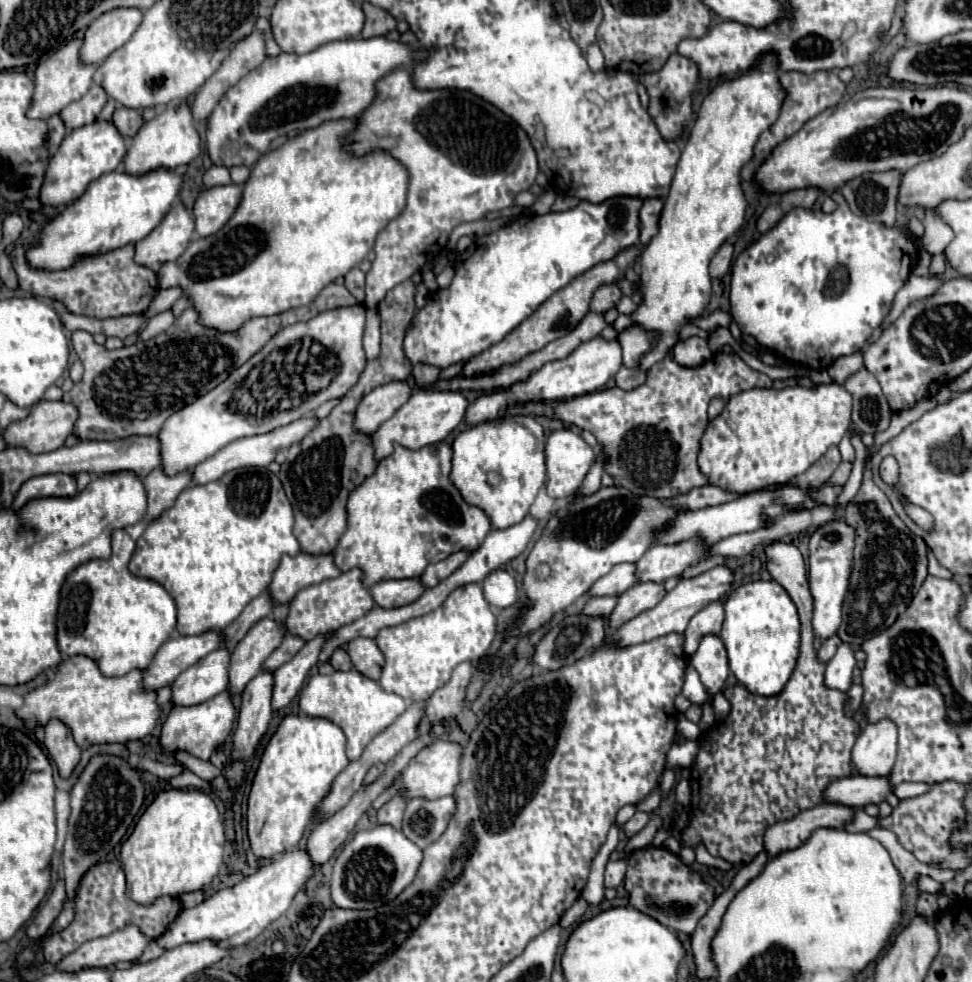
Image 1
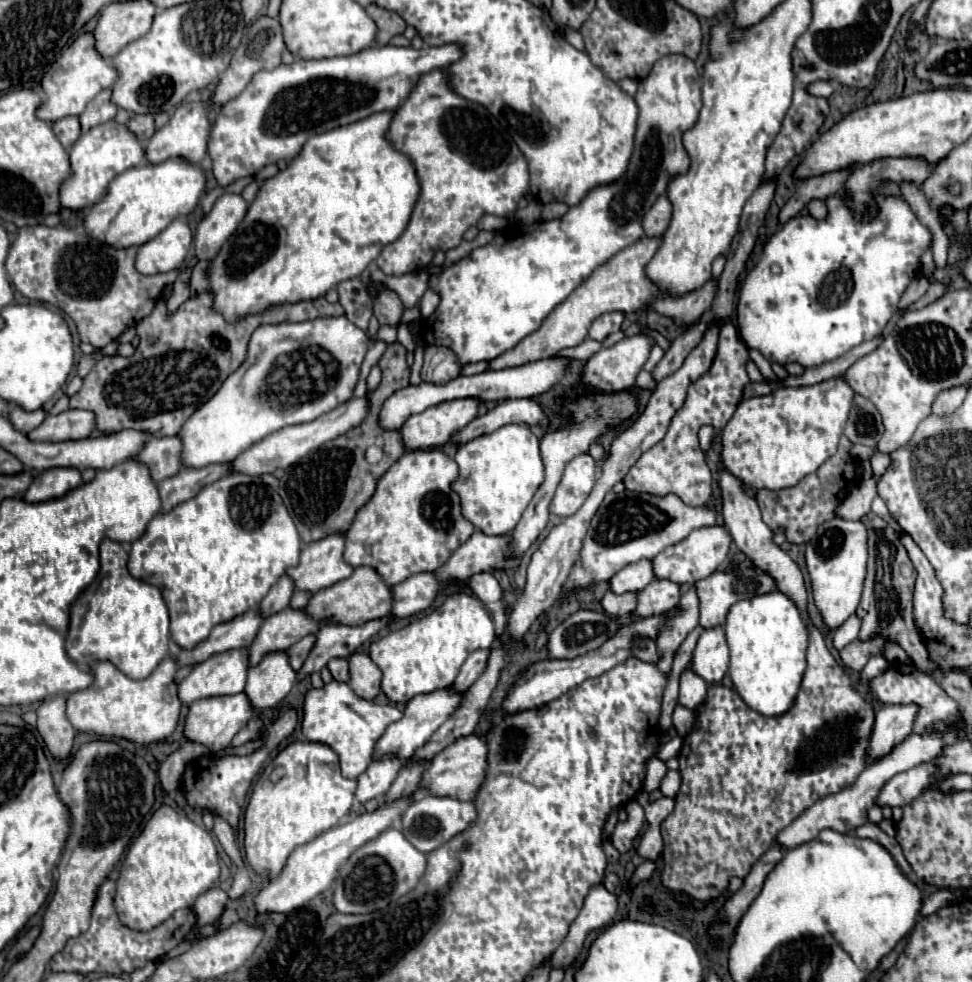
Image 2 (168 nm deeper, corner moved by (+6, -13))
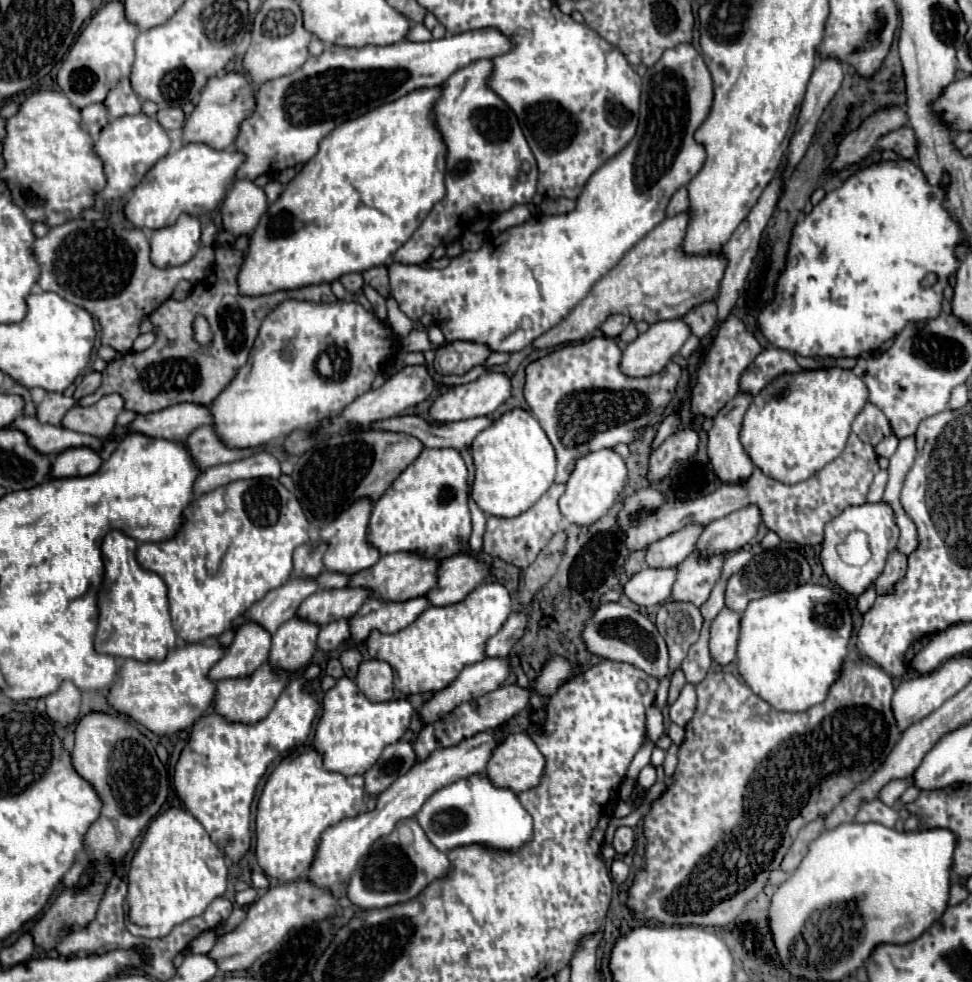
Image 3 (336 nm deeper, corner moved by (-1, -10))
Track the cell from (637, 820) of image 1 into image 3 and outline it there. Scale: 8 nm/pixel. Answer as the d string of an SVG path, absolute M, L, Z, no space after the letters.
M619 826L615 830L615 838L613 838L613 848L619 852L619 854L625 854L633 848L633 842L635 842L635 836L633 836L633 830L629 826Z

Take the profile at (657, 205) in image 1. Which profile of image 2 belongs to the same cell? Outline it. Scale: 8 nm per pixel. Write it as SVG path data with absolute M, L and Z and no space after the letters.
M662 195L652 207L650 211L644 215L644 231L646 237L662 237L664 231L668 229L672 219L672 203L668 201L666 195Z

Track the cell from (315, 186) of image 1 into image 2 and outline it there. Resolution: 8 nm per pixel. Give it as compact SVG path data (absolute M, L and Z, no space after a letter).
M394 111L374 113L372 117L366 117L364 121L356 121L352 125L344 125L344 127L336 127L336 129L324 131L320 135L312 135L306 141L300 155L296 159L292 159L284 171L280 171L272 179L264 181L264 185L260 187L256 199L248 207L248 213L246 213L244 221L240 223L236 233L224 243L224 247L220 249L216 259L212 259L210 289L212 289L212 293L216 293L216 309L220 309L220 313L224 313L226 321L236 321L236 317L244 317L244 313L260 313L260 309L268 309L268 305L296 303L296 301L302 301L302 299L322 297L330 289L334 289L336 283L340 283L344 279L360 277L362 271L378 257L382 247L396 241L404 233L404 229L406 229L406 225L410 221L412 209L414 209L414 205L418 201L418 195L420 195L420 181L418 181L418 175L416 175L416 169L414 169L412 161L404 153L396 151L392 147L392 143L386 139L392 117L394 117Z

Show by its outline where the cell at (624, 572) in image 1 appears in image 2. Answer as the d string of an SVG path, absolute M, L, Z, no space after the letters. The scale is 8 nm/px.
M640 559L638 563L626 565L620 573L610 579L610 589L614 593L626 593L632 589L644 589L648 583L654 581L654 565L650 559Z

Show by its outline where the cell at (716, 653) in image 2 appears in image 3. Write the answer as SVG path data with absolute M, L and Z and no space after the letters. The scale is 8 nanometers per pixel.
M723 608L715 620L711 622L711 638L709 652L715 664L727 666L735 660L737 638L739 638L739 622L741 616L729 608Z

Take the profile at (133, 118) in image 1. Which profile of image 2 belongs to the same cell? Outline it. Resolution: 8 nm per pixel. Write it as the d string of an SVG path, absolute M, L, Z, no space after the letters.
M148 113L148 115L134 115L130 119L130 125L128 125L138 137L140 141L148 141L154 133L156 133L156 127L154 127L154 117Z

